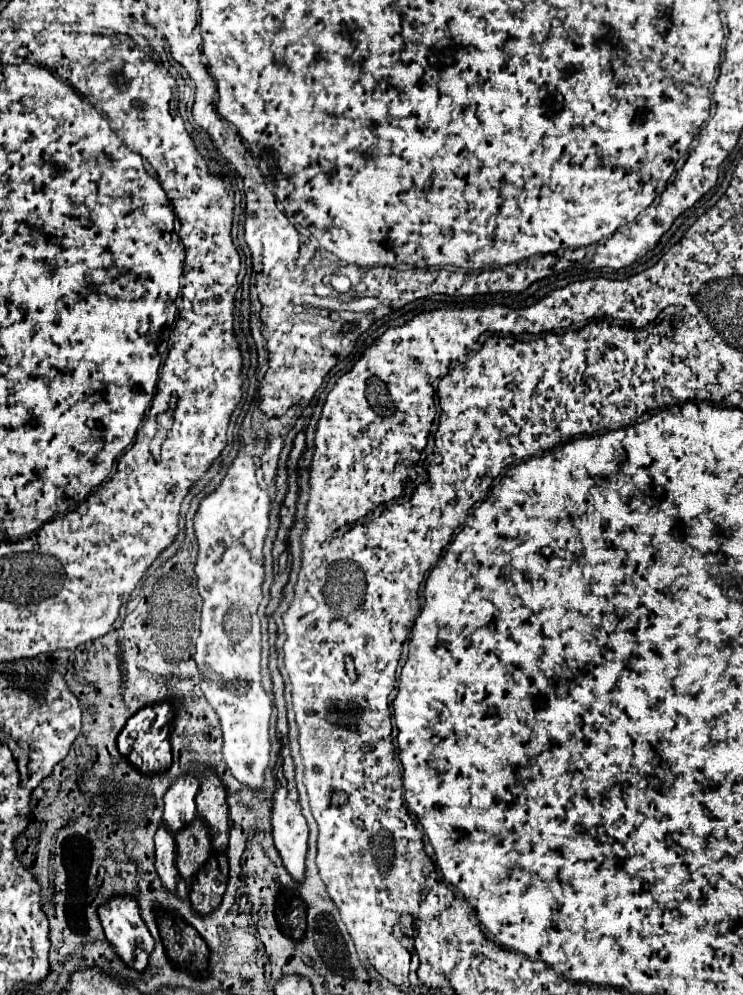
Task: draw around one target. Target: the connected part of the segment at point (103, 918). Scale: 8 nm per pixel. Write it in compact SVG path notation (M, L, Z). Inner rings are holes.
M124 896L124 898L116 898L116 900L110 900L108 904L104 904L100 910L98 910L98 916L100 916L100 922L102 922L102 928L104 928L104 934L108 938L108 942L112 944L114 952L118 954L118 958L130 966L132 970L136 972L144 972L146 966L148 966L148 960L150 960L150 952L154 950L154 938L152 934L148 932L140 912L138 912L138 904L136 900Z

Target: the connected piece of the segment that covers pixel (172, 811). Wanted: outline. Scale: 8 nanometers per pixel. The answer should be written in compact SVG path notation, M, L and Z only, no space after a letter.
M184 776L174 780L168 792L164 794L166 806L162 822L166 824L166 828L170 828L172 834L178 834L182 828L186 828L186 824L190 824L190 820L194 820L196 792L198 792L198 780L192 776Z

